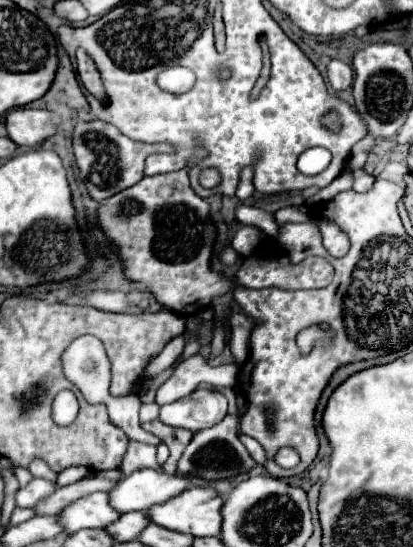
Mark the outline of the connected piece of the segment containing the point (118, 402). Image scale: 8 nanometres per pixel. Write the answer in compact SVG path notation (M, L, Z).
M138 395L110 397L106 401L108 415L110 415L112 423L116 427L120 427L128 435L128 439L136 439L136 441L158 445L158 439L154 439L154 435L146 435L146 431L140 429L140 421L138 421L140 405L142 405L142 401L140 401Z

